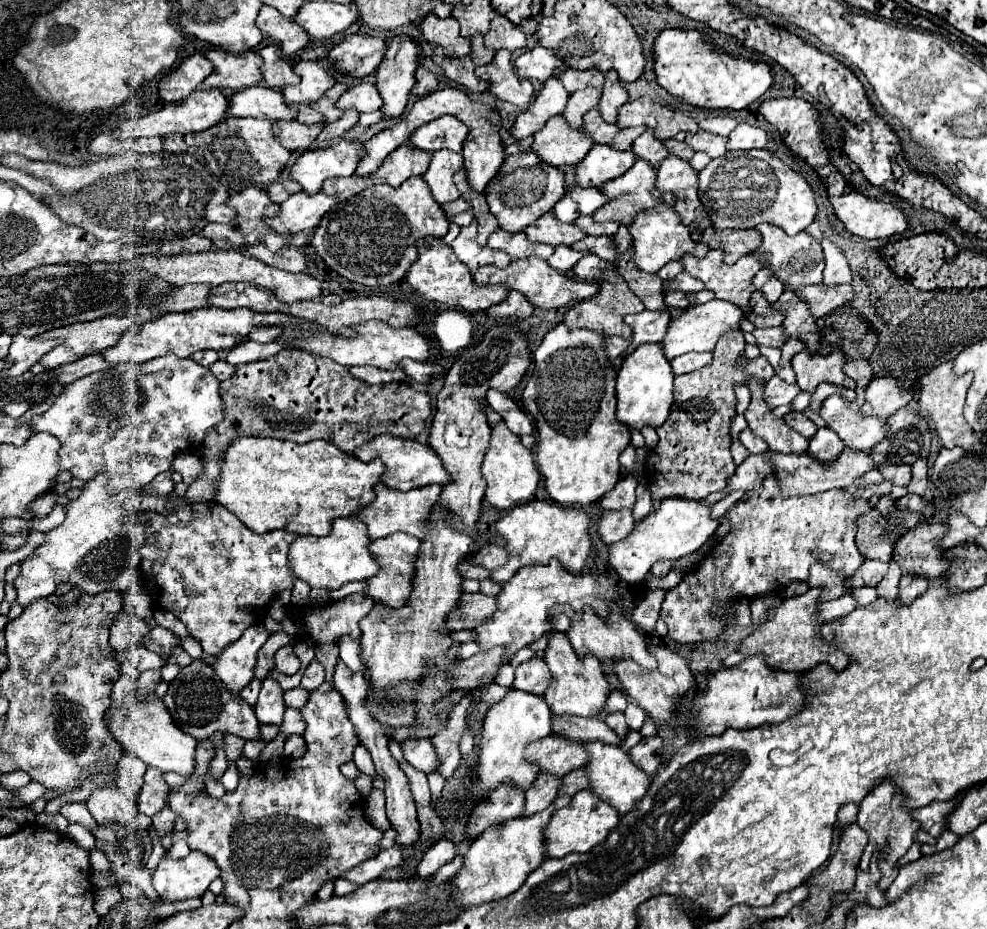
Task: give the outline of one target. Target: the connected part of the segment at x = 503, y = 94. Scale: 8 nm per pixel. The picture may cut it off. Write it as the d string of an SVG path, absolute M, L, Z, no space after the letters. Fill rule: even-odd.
M499 49L495 53L495 59L485 67L477 67L475 73L477 77L489 83L489 93L493 97L513 103L517 107L529 105L529 99L533 95L533 85L529 79L517 77L511 53L507 49Z

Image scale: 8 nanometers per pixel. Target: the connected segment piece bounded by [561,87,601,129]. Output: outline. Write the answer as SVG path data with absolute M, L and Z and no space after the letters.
M587 87L587 89L575 91L573 95L569 95L567 107L561 115L567 119L567 123L573 129L579 129L583 113L587 113L589 109L593 109L597 105L597 95L601 95L601 89L597 89L597 87Z

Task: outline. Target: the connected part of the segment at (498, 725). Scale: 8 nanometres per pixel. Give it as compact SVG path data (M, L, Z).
M511 691L509 695L505 695L505 699L501 699L499 703L495 703L483 721L483 731L481 731L481 749L479 749L479 761L471 773L471 787L469 789L457 789L457 793L453 795L453 801L457 805L477 805L485 799L491 797L491 793L503 785L505 781L513 781L515 787L519 787L521 791L529 789L529 785L535 781L537 777L537 765L529 765L523 757L525 745L529 745L531 741L539 741L543 737L547 737L551 733L551 711L545 703L543 697L537 695L529 695L525 691Z

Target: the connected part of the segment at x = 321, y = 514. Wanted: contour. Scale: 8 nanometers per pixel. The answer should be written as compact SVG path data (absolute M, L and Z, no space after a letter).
M241 437L233 441L221 463L221 477L215 485L215 501L235 513L249 529L257 533L267 533L275 529L287 529L297 535L315 535L323 537L329 533L331 523L337 517L349 517L369 505L369 499L375 497L373 485L383 473L381 461L363 463L355 455L347 455L329 441L311 441L311 443L293 443L281 439L263 439L263 437Z

